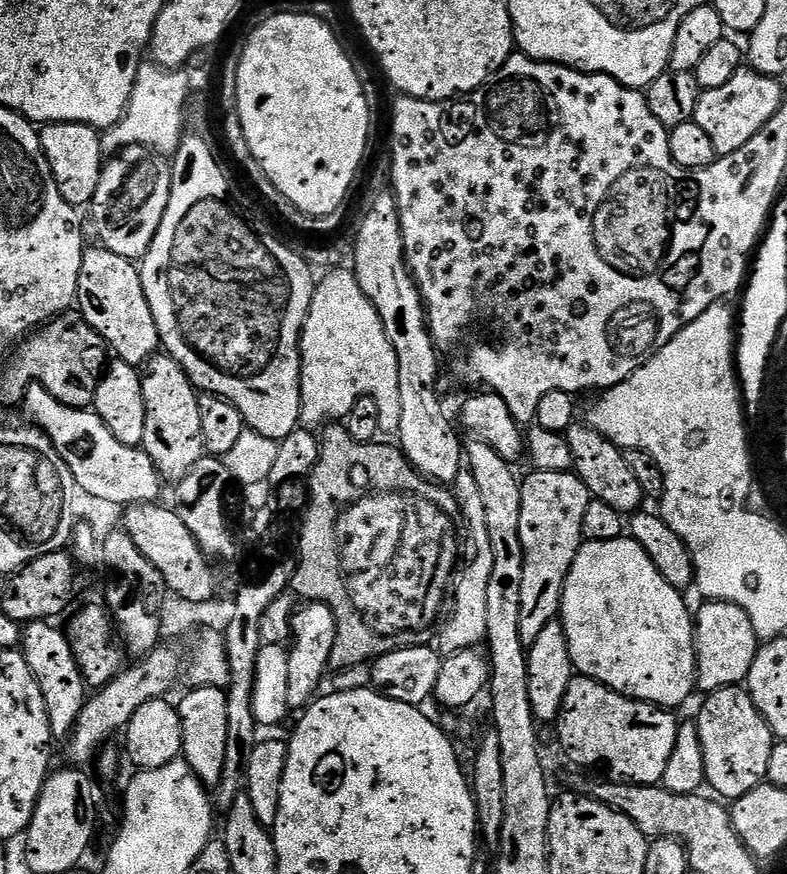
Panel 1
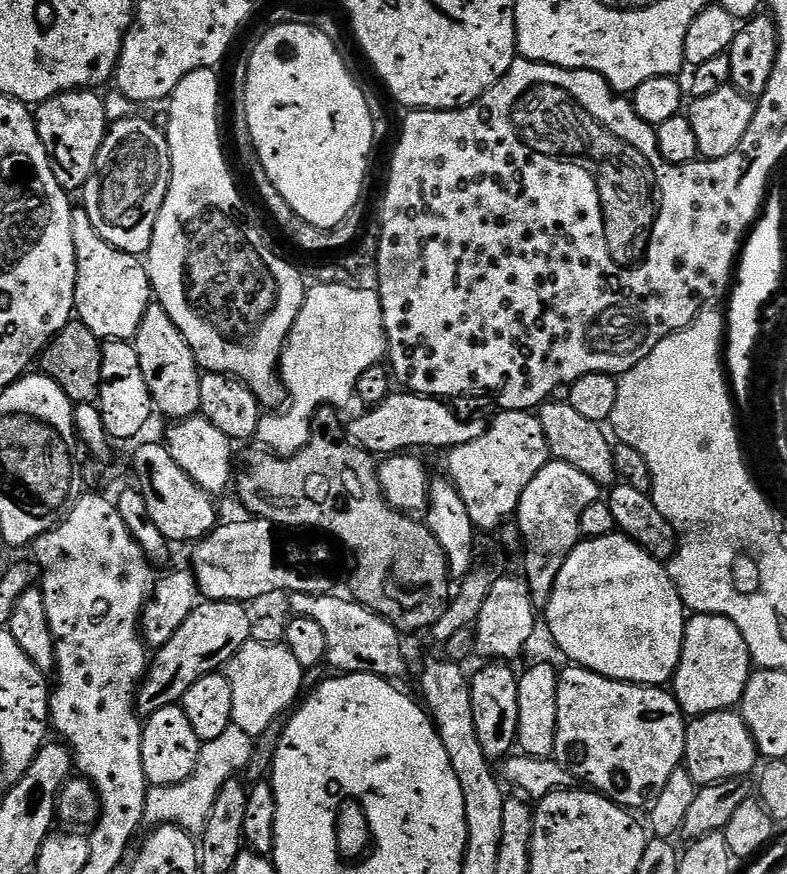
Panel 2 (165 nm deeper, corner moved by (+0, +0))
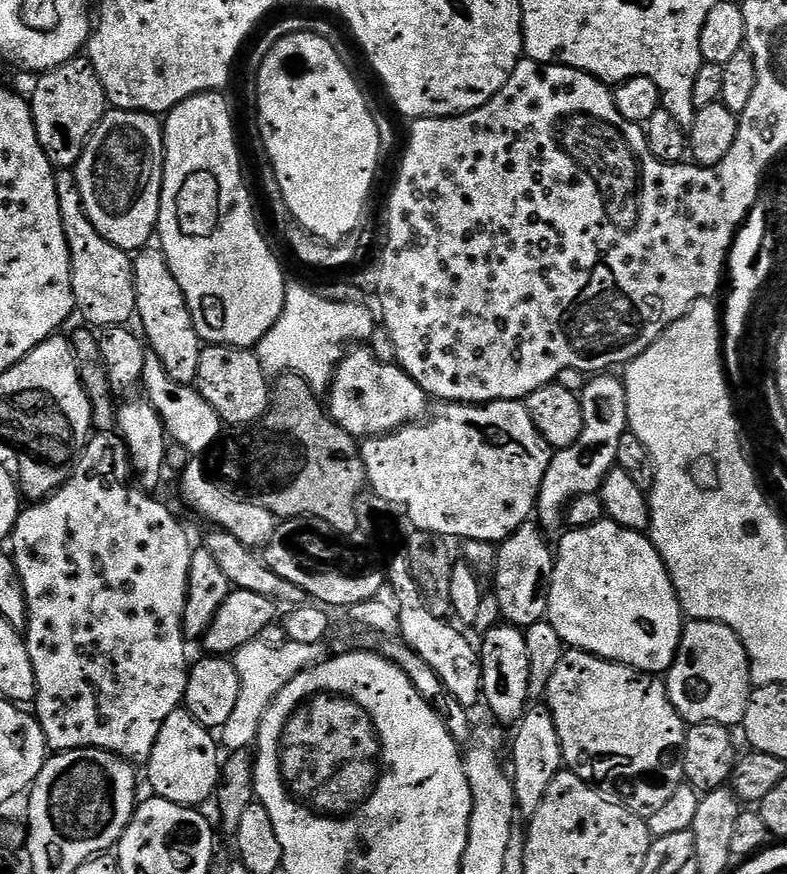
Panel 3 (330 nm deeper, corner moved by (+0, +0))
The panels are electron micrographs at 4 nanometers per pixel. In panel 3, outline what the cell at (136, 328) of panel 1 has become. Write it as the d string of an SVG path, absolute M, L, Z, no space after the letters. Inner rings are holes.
M61 168L56 172L56 189L62 226L72 259L72 289L76 299L76 312L84 315L85 325L95 326L100 330L127 325L128 319L136 316L133 257L111 244L97 232L94 222L90 222L73 169Z

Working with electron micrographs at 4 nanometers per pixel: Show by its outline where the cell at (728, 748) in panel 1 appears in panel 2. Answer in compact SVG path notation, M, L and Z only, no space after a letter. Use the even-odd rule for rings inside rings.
M739 711L711 712L705 716L697 716L686 727L683 767L687 768L690 778L694 778L694 782L698 786L720 784L724 780L738 778L739 776L747 777L748 771L752 767L754 767L753 769L757 767L756 760L758 761L756 743Z

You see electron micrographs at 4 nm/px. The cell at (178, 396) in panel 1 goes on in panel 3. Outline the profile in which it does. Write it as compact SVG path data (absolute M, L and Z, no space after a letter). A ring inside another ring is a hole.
M149 246L135 253L132 269L136 283L136 316L144 327L142 336L147 347L158 354L166 374L170 374L174 382L195 385L202 341L186 306L182 286L178 286L178 278L170 274L168 259L159 247Z

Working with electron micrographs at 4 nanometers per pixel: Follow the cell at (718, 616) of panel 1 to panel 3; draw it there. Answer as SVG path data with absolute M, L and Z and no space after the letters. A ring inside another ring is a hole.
M688 620L684 633L680 636L680 645L672 667L666 673L668 697L678 714L689 725L722 724L725 726L743 725L748 699L752 697L752 667L748 664L748 655L734 630L730 626L713 620Z

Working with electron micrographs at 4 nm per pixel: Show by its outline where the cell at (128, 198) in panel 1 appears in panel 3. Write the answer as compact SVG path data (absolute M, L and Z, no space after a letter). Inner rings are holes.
M105 112L74 171L84 209L97 232L129 254L149 247L151 240L148 239L157 235L164 181L161 121L150 112Z

